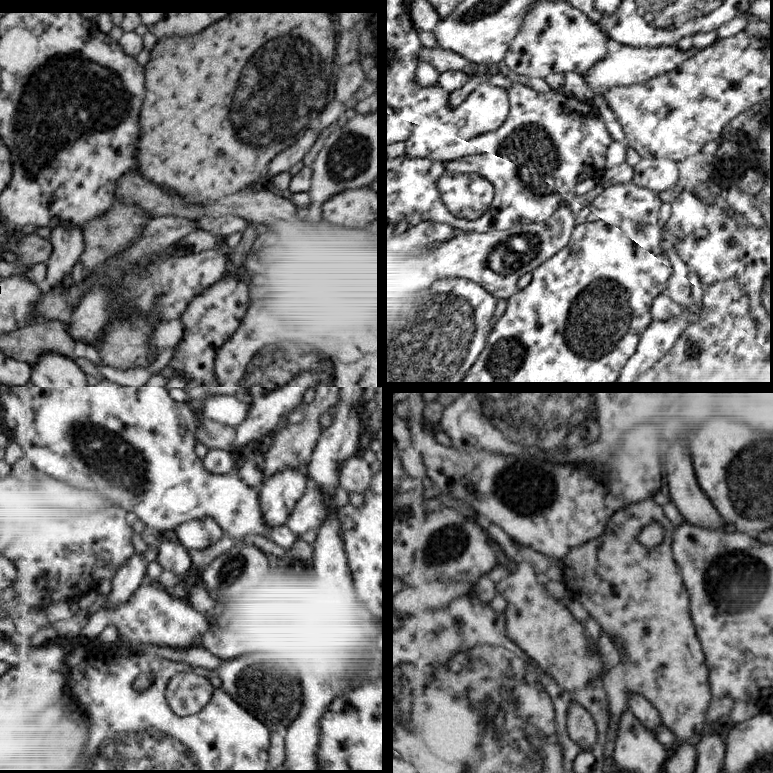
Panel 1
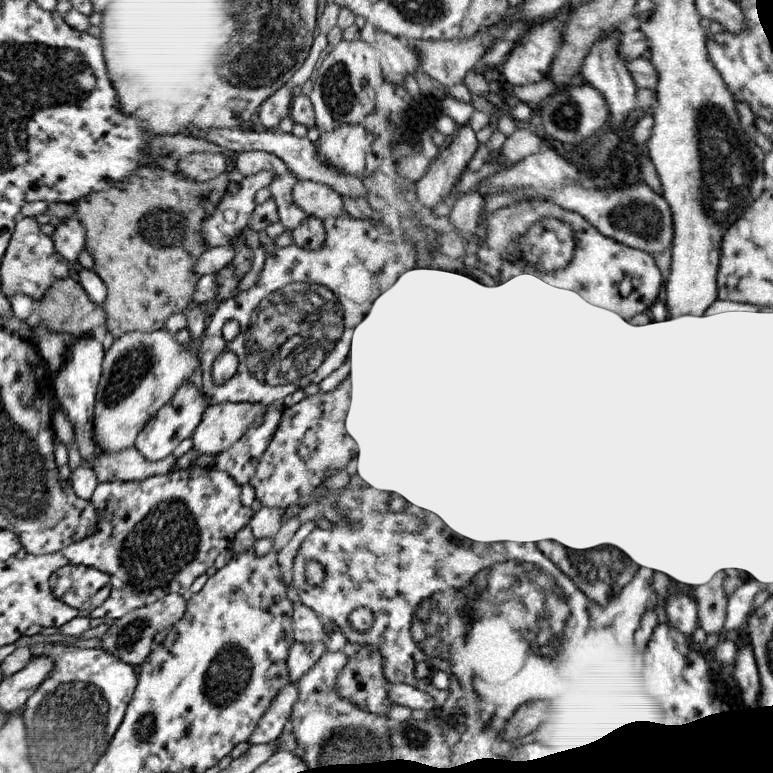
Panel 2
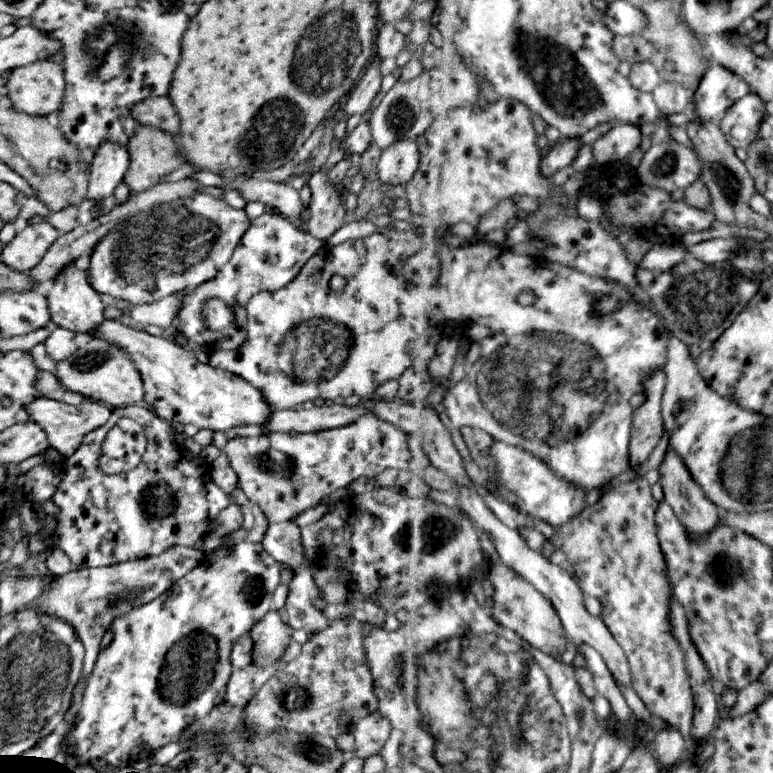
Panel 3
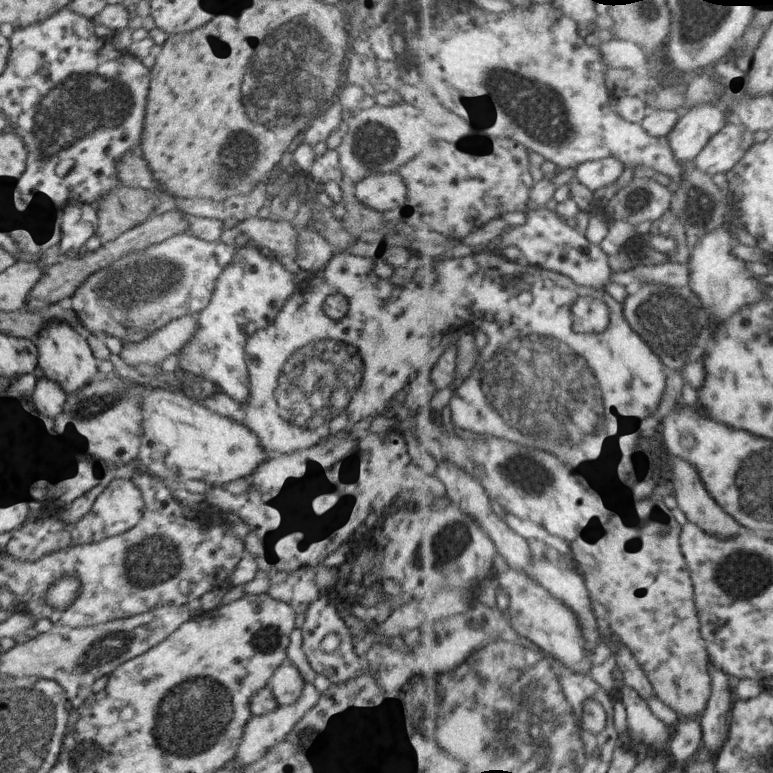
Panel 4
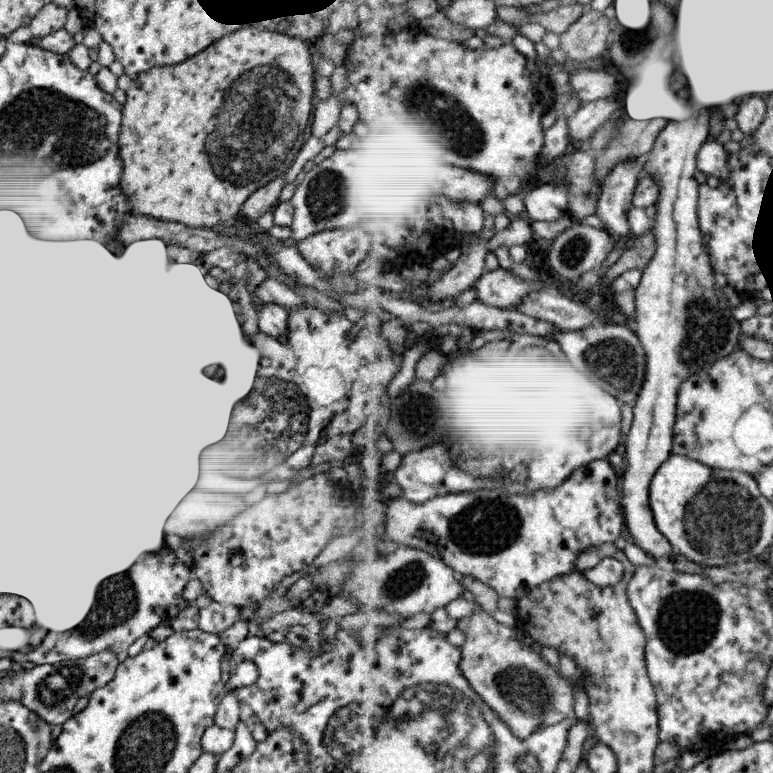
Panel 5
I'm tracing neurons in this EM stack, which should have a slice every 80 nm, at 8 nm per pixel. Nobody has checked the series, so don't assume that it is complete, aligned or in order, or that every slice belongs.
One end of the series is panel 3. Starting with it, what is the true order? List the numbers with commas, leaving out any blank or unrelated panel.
3, 4, 1, 5, 2

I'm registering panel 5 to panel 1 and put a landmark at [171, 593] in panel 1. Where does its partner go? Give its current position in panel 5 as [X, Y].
[519, 267]

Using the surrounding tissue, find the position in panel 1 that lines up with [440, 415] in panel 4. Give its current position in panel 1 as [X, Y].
[433, 428]

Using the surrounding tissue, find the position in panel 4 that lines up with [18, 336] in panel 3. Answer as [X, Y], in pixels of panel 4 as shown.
[5, 386]

